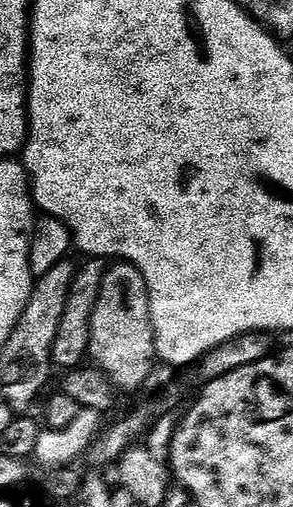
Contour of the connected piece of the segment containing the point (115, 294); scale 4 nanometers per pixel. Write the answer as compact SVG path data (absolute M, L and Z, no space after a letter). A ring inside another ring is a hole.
M123 260L109 265L104 272L104 279L98 292L98 302L94 304L94 316L90 320L90 344L88 353L95 369L105 375L117 391L136 390L152 374L152 365L157 365L156 341L152 331L152 317L150 316L150 300L146 280L136 266Z

